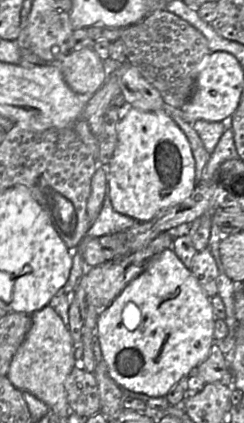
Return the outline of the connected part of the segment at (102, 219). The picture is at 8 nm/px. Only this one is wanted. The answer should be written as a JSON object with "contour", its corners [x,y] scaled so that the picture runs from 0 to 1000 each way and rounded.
{"contour":[[[439,444],[414,499],[398,518],[361,541],[352,558],[398,560],[467,553],[533,539],[570,525],[574,522],[566,522],[561,518],[549,518],[533,511],[508,508],[467,496],[443,461]]]}

